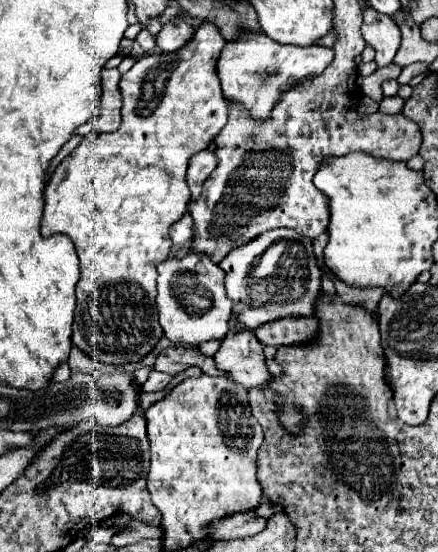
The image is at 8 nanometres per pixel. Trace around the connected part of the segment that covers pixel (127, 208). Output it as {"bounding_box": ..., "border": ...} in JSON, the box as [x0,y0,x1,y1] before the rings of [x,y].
{"bounding_box":[41,23,228,365],"border":[[[203,23],[191,43],[187,43],[183,49],[175,51],[175,53],[153,53],[153,55],[145,55],[141,59],[135,61],[135,65],[121,77],[119,81],[119,89],[123,95],[123,107],[121,107],[121,127],[113,133],[101,133],[99,137],[87,137],[83,139],[83,143],[71,153],[67,155],[59,167],[55,169],[51,181],[45,187],[45,207],[43,207],[43,217],[41,217],[41,237],[49,237],[55,233],[67,235],[75,249],[77,249],[77,257],[79,257],[79,269],[81,269],[81,279],[77,283],[77,309],[75,309],[75,321],[73,321],[73,345],[77,349],[81,349],[83,353],[87,353],[93,361],[97,363],[113,363],[113,365],[125,365],[125,363],[133,363],[143,359],[145,355],[149,355],[153,351],[153,347],[159,343],[159,339],[163,337],[163,329],[157,321],[157,311],[155,311],[155,279],[157,279],[157,269],[155,265],[165,261],[169,257],[171,251],[171,237],[169,237],[169,227],[181,219],[187,211],[191,193],[189,187],[185,183],[185,171],[189,165],[189,159],[207,149],[209,143],[213,141],[213,137],[217,135],[217,131],[223,129],[223,125],[228,119],[228,102],[223,96],[220,81],[215,71],[215,63],[219,59],[219,51],[225,47],[225,39],[219,35],[219,31],[215,29],[213,23]]]}

